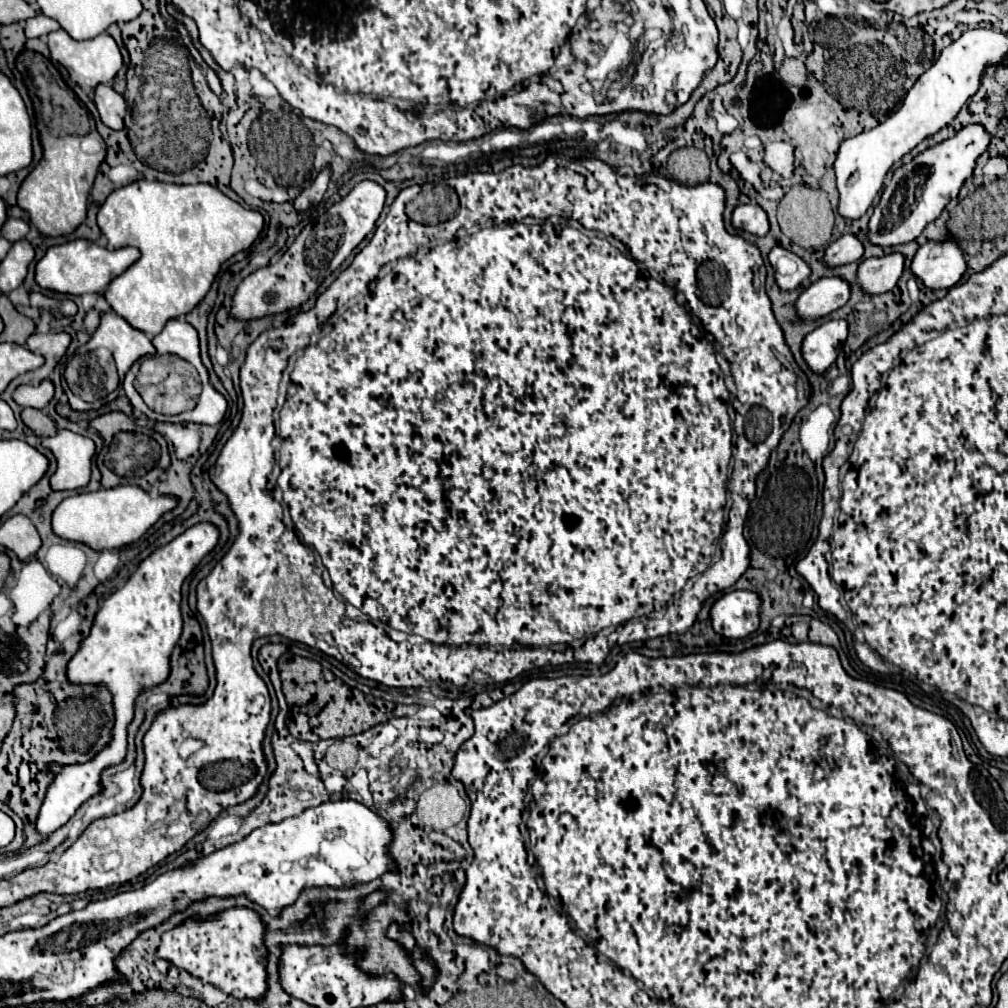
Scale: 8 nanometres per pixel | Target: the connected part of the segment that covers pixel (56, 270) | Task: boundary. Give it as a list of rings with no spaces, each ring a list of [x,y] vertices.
[[[76,239],[64,245],[54,245],[46,251],[46,255],[36,263],[36,283],[42,289],[64,293],[64,295],[84,295],[84,293],[98,293],[102,291],[114,277],[126,271],[136,259],[140,251],[136,247],[122,247],[122,249],[106,249],[98,247],[92,241]]]

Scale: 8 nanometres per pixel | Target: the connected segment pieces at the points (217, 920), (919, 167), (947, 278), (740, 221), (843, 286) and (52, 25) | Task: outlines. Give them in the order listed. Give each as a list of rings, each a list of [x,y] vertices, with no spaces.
[[[230,907],[224,911],[218,911],[208,917],[188,917],[182,921],[178,927],[166,931],[160,935],[160,945],[154,951],[156,959],[164,959],[170,965],[188,971],[190,975],[202,979],[204,983],[214,985],[218,991],[232,995],[236,999],[258,999],[262,1001],[268,991],[268,949],[264,945],[264,935],[266,935],[266,925],[262,917],[250,909],[250,907]]]
[[[968,125],[954,137],[926,149],[910,163],[896,169],[868,221],[868,243],[880,247],[896,247],[914,241],[922,229],[942,213],[946,203],[958,195],[962,183],[972,175],[978,155],[986,151],[988,143],[990,135],[982,125]]]
[[[930,241],[916,251],[910,271],[928,289],[950,289],[962,279],[966,261],[958,243]]]
[[[754,203],[738,205],[734,209],[734,213],[732,213],[732,227],[736,231],[746,231],[746,233],[752,233],[752,235],[762,235],[762,237],[770,229],[766,213]]]
[[[824,277],[808,285],[796,299],[796,315],[800,321],[814,321],[840,309],[850,297],[850,287],[840,277]]]
[[[42,13],[34,15],[32,19],[28,19],[28,21],[24,23],[26,37],[42,37],[42,35],[48,35],[50,31],[56,31],[56,29],[60,29],[60,25],[58,25],[54,19],[42,15]]]

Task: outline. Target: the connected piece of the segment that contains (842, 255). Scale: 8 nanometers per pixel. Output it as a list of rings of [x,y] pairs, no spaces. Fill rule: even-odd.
[[[842,235],[826,247],[822,261],[826,267],[840,267],[852,261],[858,261],[862,253],[864,253],[862,243],[854,235]]]

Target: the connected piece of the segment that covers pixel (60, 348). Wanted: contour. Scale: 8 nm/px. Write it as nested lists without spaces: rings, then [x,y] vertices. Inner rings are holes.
[[[64,331],[30,335],[30,339],[26,341],[26,347],[32,353],[40,353],[46,359],[46,363],[32,373],[32,385],[38,385],[42,379],[46,379],[52,373],[56,363],[64,357],[70,341],[72,341],[72,337],[68,333],[64,333]]]

